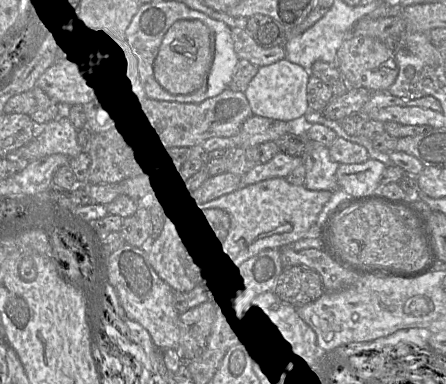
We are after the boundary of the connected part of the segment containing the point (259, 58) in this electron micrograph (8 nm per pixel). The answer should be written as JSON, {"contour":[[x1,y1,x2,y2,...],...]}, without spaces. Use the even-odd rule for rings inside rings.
{"contour":[[245,27,231,28,234,49,239,59,245,59,262,67,285,58,285,47,262,47,249,34]]}

